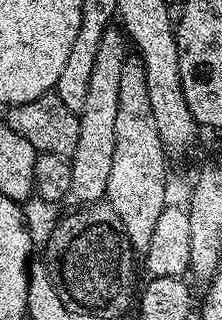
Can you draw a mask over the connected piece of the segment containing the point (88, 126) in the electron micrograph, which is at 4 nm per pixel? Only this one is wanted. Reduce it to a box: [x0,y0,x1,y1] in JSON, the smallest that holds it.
[69,28,128,204]

